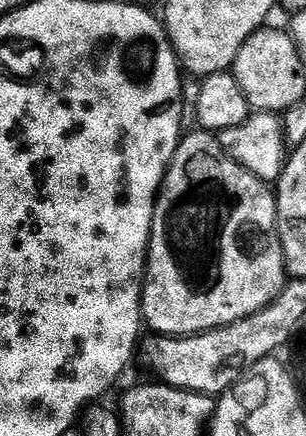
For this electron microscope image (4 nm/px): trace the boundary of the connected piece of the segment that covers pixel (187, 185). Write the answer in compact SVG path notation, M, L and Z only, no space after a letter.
M194 129L191 135L190 132L183 134L154 205L150 249L142 284L145 326L161 335L199 335L201 331L211 331L256 313L271 303L287 282L286 259L278 236L275 192L251 171L245 171L222 148L217 134L201 129Z

